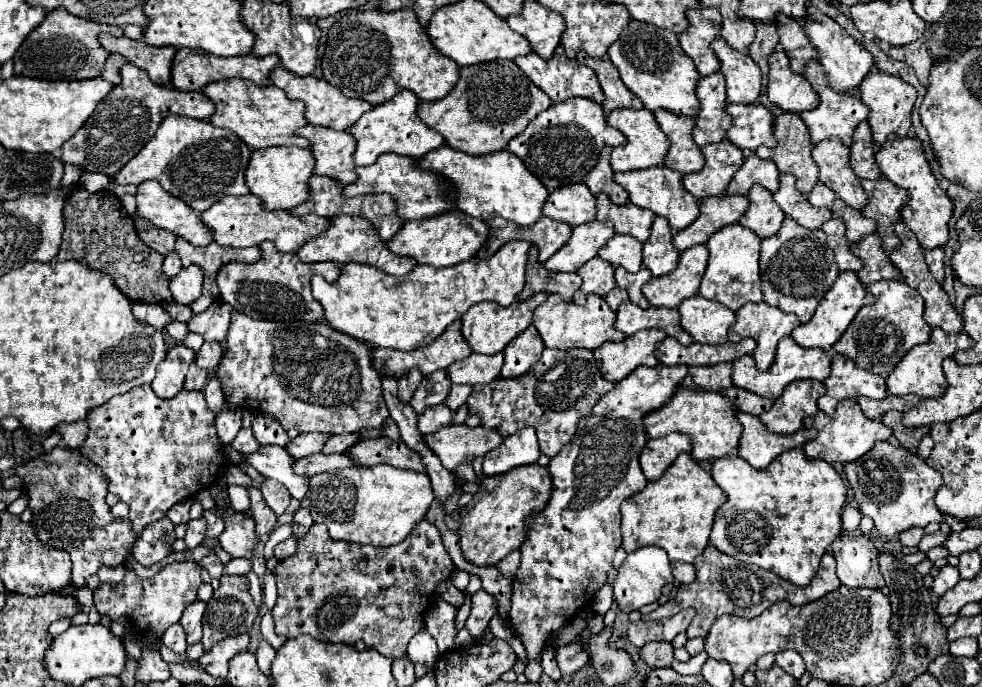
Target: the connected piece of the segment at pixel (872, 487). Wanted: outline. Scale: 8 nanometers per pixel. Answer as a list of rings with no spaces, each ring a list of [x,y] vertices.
[[[889,442],[875,444],[859,460],[845,464],[843,472],[853,490],[853,504],[861,510],[863,516],[873,518],[881,536],[893,538],[915,526],[927,528],[929,524],[945,522],[939,508],[935,508],[935,494],[943,484],[941,474],[927,466],[923,458],[901,446],[893,446]]]

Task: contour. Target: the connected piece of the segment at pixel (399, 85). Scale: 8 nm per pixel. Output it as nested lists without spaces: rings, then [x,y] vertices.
[[[373,10],[343,16],[329,30],[321,66],[323,78],[347,98],[361,98],[375,106],[401,90],[411,90],[419,100],[433,102],[447,96],[459,80],[459,66],[433,48],[413,10]]]

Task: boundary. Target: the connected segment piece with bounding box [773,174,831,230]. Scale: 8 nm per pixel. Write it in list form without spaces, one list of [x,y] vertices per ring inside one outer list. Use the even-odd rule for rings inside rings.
[[[791,174],[781,176],[781,186],[773,194],[773,198],[789,218],[797,220],[799,224],[803,224],[809,230],[819,230],[831,218],[831,210],[815,208],[809,204],[807,196],[803,196],[795,188],[795,176],[791,176]]]

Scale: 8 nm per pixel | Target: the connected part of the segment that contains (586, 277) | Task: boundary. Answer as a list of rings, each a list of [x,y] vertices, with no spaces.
[[[593,258],[591,262],[585,262],[577,272],[583,278],[583,284],[573,296],[575,304],[585,304],[585,296],[591,292],[599,296],[607,296],[617,286],[613,266],[601,258]]]

